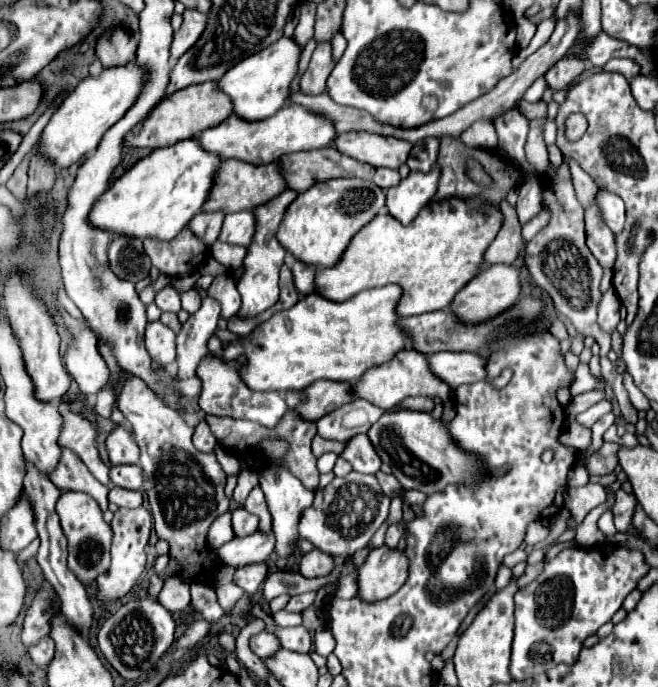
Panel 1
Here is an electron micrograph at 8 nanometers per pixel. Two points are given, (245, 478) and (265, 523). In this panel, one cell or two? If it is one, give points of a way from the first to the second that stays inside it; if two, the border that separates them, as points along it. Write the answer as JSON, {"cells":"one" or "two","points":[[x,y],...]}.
{"cells":"two","points":[[244,506],[246,504],[248,495],[253,491],[253,488],[259,484]]}

